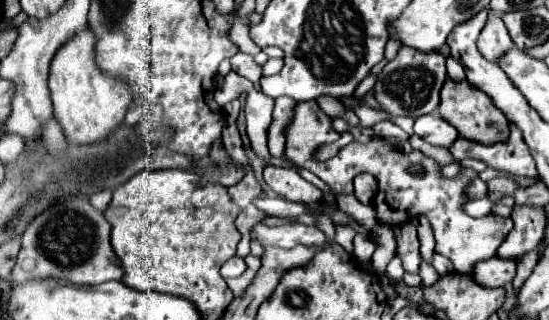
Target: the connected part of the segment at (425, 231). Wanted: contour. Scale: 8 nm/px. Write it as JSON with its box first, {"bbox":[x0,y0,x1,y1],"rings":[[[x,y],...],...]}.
{"bbox":[415,217,435,264],"rings":[[[419,217],[415,222],[420,242],[420,255],[428,264],[432,264],[433,250],[435,248],[432,227],[426,217]]]}

